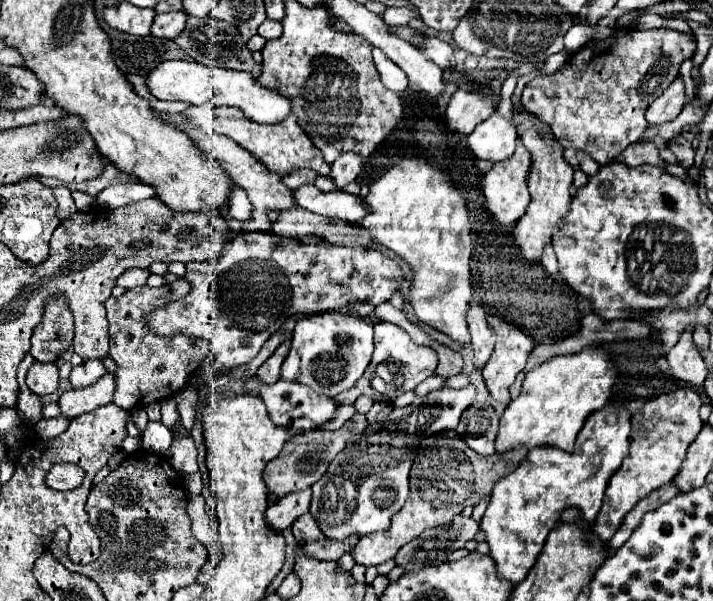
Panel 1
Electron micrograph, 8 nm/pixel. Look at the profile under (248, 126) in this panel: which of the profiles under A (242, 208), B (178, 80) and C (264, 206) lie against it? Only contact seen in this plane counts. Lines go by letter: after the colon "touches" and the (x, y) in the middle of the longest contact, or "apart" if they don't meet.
A: apart
B: touches (241, 111)
C: touches (234, 142)

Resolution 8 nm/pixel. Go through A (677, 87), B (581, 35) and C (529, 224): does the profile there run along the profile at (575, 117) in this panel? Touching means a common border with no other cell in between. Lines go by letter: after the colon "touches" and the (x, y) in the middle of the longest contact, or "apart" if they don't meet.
A: touches (654, 100)
B: touches (581, 47)
C: touches (528, 111)

